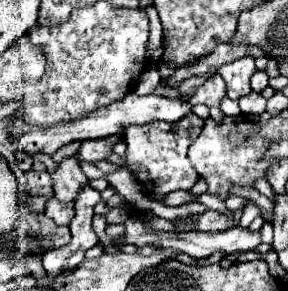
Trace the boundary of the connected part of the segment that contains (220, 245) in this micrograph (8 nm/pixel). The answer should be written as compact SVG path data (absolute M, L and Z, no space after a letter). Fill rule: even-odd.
M131 218L131 226L127 228L127 234L123 238L115 238L113 240L113 246L117 250L121 250L125 244L135 244L135 246L145 246L145 244L155 244L155 246L161 246L161 248L177 248L179 252L185 252L189 254L191 258L205 258L205 256L211 256L215 252L227 252L227 254L233 254L233 252L247 252L247 250L253 250L261 244L261 238L259 238L259 232L257 234L251 234L249 230L245 228L229 228L227 232L145 232L141 228L141 220L139 218Z

